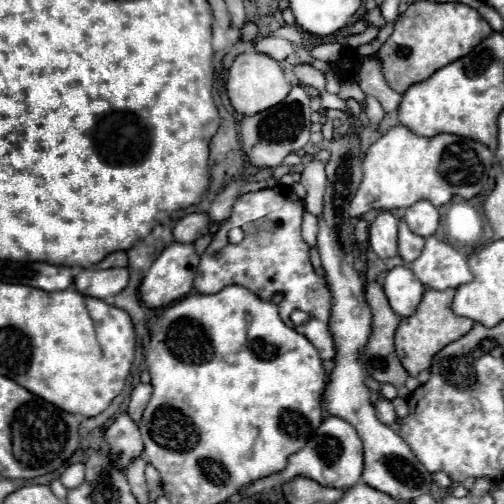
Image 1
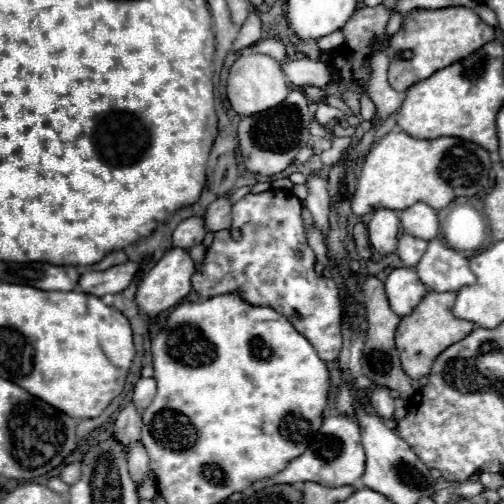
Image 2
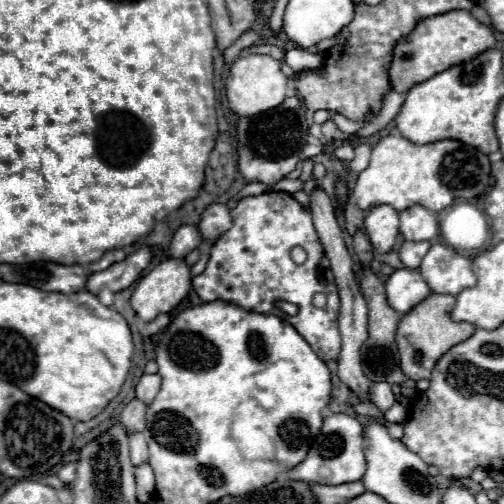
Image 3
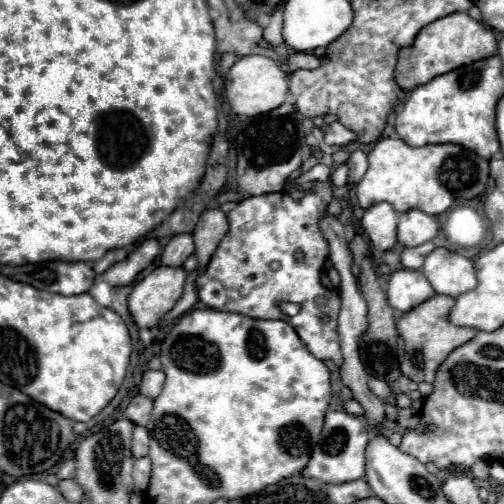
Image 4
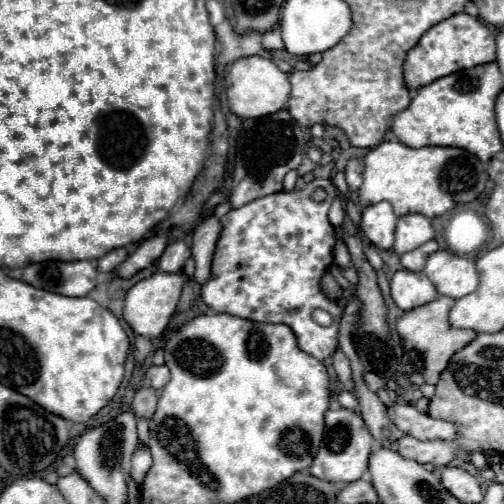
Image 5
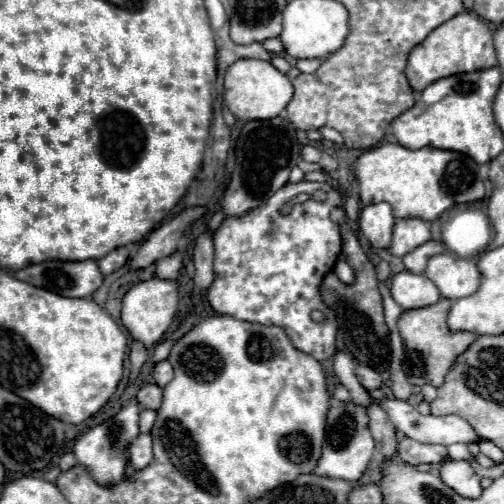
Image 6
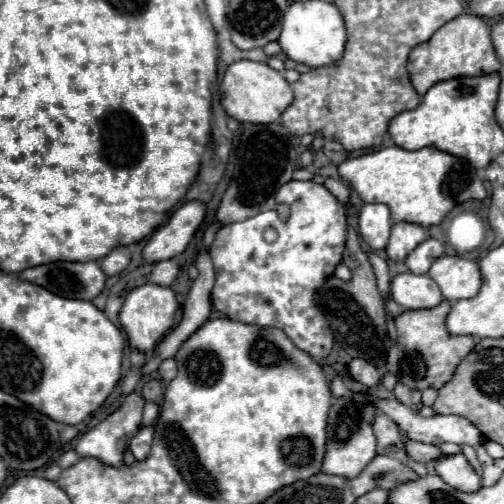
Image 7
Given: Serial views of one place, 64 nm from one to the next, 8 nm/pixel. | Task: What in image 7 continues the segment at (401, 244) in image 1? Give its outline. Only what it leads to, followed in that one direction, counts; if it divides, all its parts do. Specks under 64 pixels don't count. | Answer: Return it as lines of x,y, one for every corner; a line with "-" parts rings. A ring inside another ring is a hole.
428,238
426,242
422,242
418,248
414,248
406,256
404,264
414,274
426,274
428,268
430,268
430,264
432,264
432,260
436,260
440,256
444,256
444,244
438,242
438,240
434,240
434,238

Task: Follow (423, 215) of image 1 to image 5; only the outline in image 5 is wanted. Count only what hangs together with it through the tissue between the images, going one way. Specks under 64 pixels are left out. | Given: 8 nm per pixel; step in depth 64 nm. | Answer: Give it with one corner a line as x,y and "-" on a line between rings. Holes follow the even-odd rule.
406,214
398,218
396,226
396,242
394,242
394,252
404,254
410,252
424,242
432,240
436,234
432,220
422,216
422,214

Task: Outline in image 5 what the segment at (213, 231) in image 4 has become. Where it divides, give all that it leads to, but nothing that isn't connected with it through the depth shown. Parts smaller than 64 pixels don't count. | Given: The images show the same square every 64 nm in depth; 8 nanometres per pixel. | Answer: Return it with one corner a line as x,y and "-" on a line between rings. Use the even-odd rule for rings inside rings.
214,214
204,218
194,228
194,236
192,236
192,258
196,260
194,280
200,284
204,284
210,278
212,256
214,256
220,232
222,232
222,224
220,224
220,218

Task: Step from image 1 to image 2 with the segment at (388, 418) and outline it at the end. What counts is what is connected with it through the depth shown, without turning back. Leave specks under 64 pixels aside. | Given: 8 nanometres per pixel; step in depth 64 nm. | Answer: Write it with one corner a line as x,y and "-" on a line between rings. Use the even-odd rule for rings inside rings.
374,388
372,396
370,396
370,402
372,402
372,406
374,406
374,410
376,410
376,414
380,418
384,418
384,420
392,418
392,414
394,414
394,400
390,398
390,392
386,388

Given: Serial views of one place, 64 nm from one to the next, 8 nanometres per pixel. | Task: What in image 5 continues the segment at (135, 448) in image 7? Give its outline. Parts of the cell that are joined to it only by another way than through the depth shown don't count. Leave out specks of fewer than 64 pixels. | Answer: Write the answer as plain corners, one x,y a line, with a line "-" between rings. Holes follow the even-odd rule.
138,444
138,448
134,450
134,454
132,454
132,480
140,486
142,484
142,480
144,480
144,476
146,476
146,472
148,472
148,468
152,466
152,456
150,456
150,450
146,448
146,446
142,446
142,444

